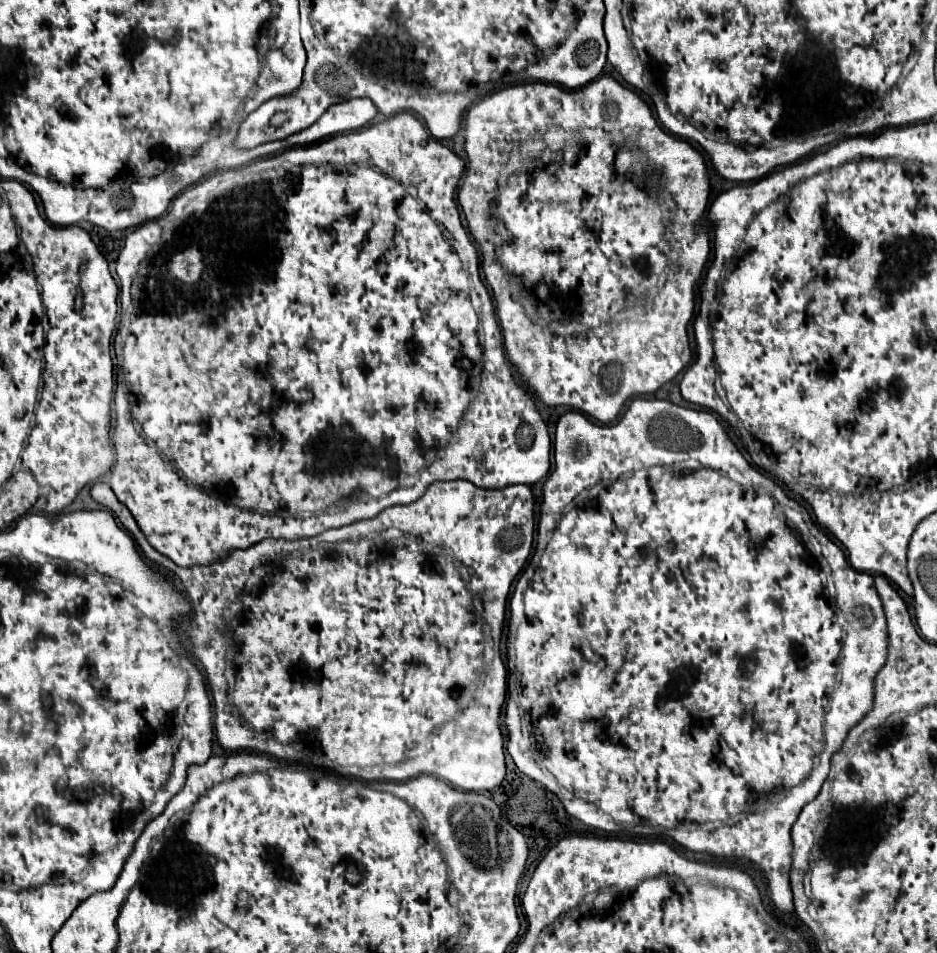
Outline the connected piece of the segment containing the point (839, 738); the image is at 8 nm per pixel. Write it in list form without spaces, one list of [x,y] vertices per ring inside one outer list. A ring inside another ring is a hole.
[[[634,398],[634,400],[632,400],[632,402],[630,402],[630,404],[628,404],[628,408],[626,408],[626,412],[624,412],[624,416],[622,416],[622,418],[620,418],[620,420],[618,420],[618,422],[614,422],[614,424],[600,424],[600,422],[594,422],[594,420],[590,420],[590,418],[586,418],[586,416],[584,416],[584,414],[580,414],[580,412],[574,412],[574,410],[572,410],[572,412],[566,412],[566,414],[564,414],[564,416],[562,416],[562,418],[560,418],[560,420],[558,420],[558,424],[556,424],[556,440],[554,440],[554,470],[552,470],[552,474],[550,474],[550,476],[548,476],[548,480],[546,480],[546,482],[544,482],[544,488],[542,488],[542,492],[543,492],[543,501],[542,501],[542,505],[541,505],[541,510],[540,510],[540,513],[539,513],[539,517],[538,517],[538,534],[540,534],[540,536],[542,536],[542,534],[544,534],[544,530],[540,530],[540,528],[552,528],[552,530],[548,530],[548,532],[550,532],[550,534],[552,534],[552,536],[550,536],[550,540],[548,540],[548,544],[546,544],[546,548],[544,548],[544,554],[542,554],[542,558],[540,558],[540,562],[538,562],[538,566],[536,566],[536,570],[534,570],[534,572],[532,572],[532,570],[526,570],[526,574],[522,574],[522,576],[520,576],[520,580],[518,580],[518,584],[515,584],[515,585],[516,585],[516,588],[514,588],[514,605],[513,605],[513,607],[512,607],[512,606],[511,606],[511,605],[510,605],[510,602],[512,602],[512,598],[511,598],[511,597],[510,597],[510,599],[509,599],[509,605],[508,605],[508,608],[509,608],[509,610],[510,610],[510,622],[508,622],[508,641],[507,641],[507,643],[508,643],[508,645],[507,645],[507,651],[508,651],[508,652],[507,652],[507,658],[508,658],[508,663],[507,663],[507,669],[508,669],[508,671],[509,671],[509,674],[508,674],[508,678],[507,678],[507,686],[508,686],[508,700],[506,700],[506,710],[504,710],[504,732],[506,732],[506,738],[508,738],[508,742],[506,742],[506,750],[508,750],[508,754],[510,754],[510,756],[512,756],[512,760],[514,760],[514,764],[516,764],[516,766],[518,766],[518,770],[520,770],[520,772],[524,772],[524,774],[526,774],[526,776],[528,776],[528,778],[532,778],[532,780],[536,780],[536,782],[540,782],[540,784],[542,784],[542,786],[544,786],[544,788],[548,788],[548,790],[550,790],[550,792],[554,792],[554,794],[556,794],[556,796],[558,796],[558,798],[560,798],[560,802],[562,802],[562,804],[564,804],[564,808],[566,808],[566,812],[568,812],[568,814],[570,814],[570,816],[574,816],[574,818],[578,818],[578,820],[582,820],[582,822],[584,822],[584,824],[586,824],[586,826],[590,826],[590,828],[596,828],[596,829],[601,829],[601,830],[604,830],[604,831],[611,831],[611,829],[613,829],[613,828],[615,828],[615,824],[620,824],[620,826],[636,826],[636,824],[648,824],[648,826],[662,826],[662,828],[664,828],[664,832],[668,832],[668,836],[670,836],[670,837],[671,837],[671,838],[674,838],[674,840],[676,840],[676,842],[678,842],[678,844],[682,844],[682,846],[686,846],[686,848],[688,848],[688,850],[694,850],[694,852],[710,852],[710,854],[714,854],[714,856],[720,856],[720,858],[746,858],[746,860],[752,860],[752,862],[756,862],[756,864],[760,864],[760,866],[762,866],[762,870],[764,870],[764,872],[766,872],[766,876],[768,876],[768,886],[770,886],[770,896],[772,896],[772,902],[774,902],[774,904],[776,904],[776,908],[778,908],[778,910],[782,910],[782,912],[790,912],[790,910],[792,910],[792,906],[794,906],[794,904],[792,904],[792,890],[790,890],[790,882],[788,882],[788,874],[790,874],[790,862],[792,862],[792,840],[790,840],[790,828],[792,828],[792,824],[794,824],[794,822],[796,822],[796,818],[798,818],[798,814],[800,814],[800,810],[802,810],[802,806],[804,806],[804,804],[808,804],[808,802],[810,802],[810,798],[790,798],[790,802],[786,802],[786,796],[784,796],[784,798],[782,798],[782,800],[780,800],[780,802],[774,802],[774,801],[775,801],[775,800],[774,800],[774,795],[775,795],[775,793],[777,793],[777,792],[776,792],[776,788],[784,788],[784,792],[786,792],[786,790],[790,790],[790,786],[798,786],[798,782],[802,782],[802,778],[806,778],[806,774],[812,774],[812,771],[811,771],[811,773],[810,773],[810,770],[814,770],[814,790],[820,790],[820,786],[822,786],[822,782],[824,782],[824,780],[826,780],[826,778],[827,778],[827,777],[828,777],[828,770],[830,770],[830,758],[832,758],[832,754],[834,754],[834,752],[838,752],[838,750],[840,750],[840,748],[842,748],[842,744],[844,744],[844,740],[846,740],[846,734],[848,734],[848,730],[850,730],[850,728],[852,728],[852,726],[856,726],[856,724],[858,724],[858,722],[860,722],[860,720],[862,720],[862,718],[864,718],[864,716],[866,716],[866,714],[868,714],[868,712],[870,712],[870,710],[872,710],[872,698],[874,698],[874,678],[876,678],[876,674],[878,674],[878,672],[880,672],[880,668],[882,668],[882,666],[884,666],[884,664],[886,664],[886,656],[888,656],[888,630],[886,630],[886,618],[884,618],[884,610],[882,610],[882,602],[880,602],[880,598],[878,598],[878,594],[876,594],[876,588],[874,588],[874,580],[872,580],[872,576],[870,576],[870,574],[864,574],[864,572],[858,572],[858,570],[854,570],[854,568],[852,568],[852,566],[848,566],[848,562],[846,562],[846,558],[844,558],[844,552],[842,552],[842,550],[840,550],[840,546],[838,546],[838,544],[834,544],[834,542],[832,542],[832,541],[833,541],[833,539],[832,539],[832,538],[831,538],[831,537],[830,537],[830,536],[829,536],[829,535],[828,535],[828,534],[826,534],[826,533],[825,533],[825,532],[824,532],[824,531],[823,531],[823,530],[822,530],[822,529],[821,529],[821,528],[820,528],[820,527],[819,527],[819,526],[818,526],[818,525],[817,525],[817,523],[816,523],[816,522],[815,522],[815,526],[814,526],[814,524],[812,524],[812,522],[810,522],[810,520],[808,520],[808,516],[806,516],[806,514],[804,514],[804,510],[803,510],[803,509],[804,509],[804,508],[803,508],[803,506],[802,506],[802,505],[801,505],[801,504],[798,504],[798,502],[794,502],[794,500],[792,500],[792,498],[788,498],[788,496],[786,496],[786,494],[784,494],[784,490],[780,490],[780,486],[776,486],[776,484],[774,484],[774,482],[772,482],[772,480],[770,480],[770,478],[766,478],[766,476],[762,476],[762,474],[760,474],[760,472],[758,472],[758,470],[756,470],[756,468],[754,468],[754,466],[750,466],[750,464],[748,464],[748,462],[746,462],[746,459],[745,459],[745,458],[744,458],[744,456],[743,456],[743,455],[742,455],[742,453],[741,453],[741,452],[739,452],[739,450],[738,450],[738,448],[737,448],[737,447],[736,447],[736,446],[734,446],[734,442],[732,442],[732,440],[730,440],[730,438],[728,438],[728,434],[726,434],[726,430],[724,430],[724,425],[723,425],[723,423],[722,423],[722,422],[721,422],[721,421],[720,421],[720,420],[719,420],[719,418],[717,418],[717,417],[716,417],[716,415],[715,415],[715,414],[714,414],[714,413],[712,413],[712,412],[698,412],[698,410],[692,410],[692,408],[682,408],[682,406],[676,406],[676,404],[672,404],[672,402],[670,402],[670,401],[668,401],[668,400],[656,400],[656,398],[652,398],[652,400],[650,400],[650,398],[648,398],[648,400],[646,400],[646,398]],[[821,556],[824,556],[824,558],[826,558],[826,560],[828,560],[828,564],[830,564],[830,568],[832,568],[832,578],[834,578],[834,584],[836,584],[836,597],[835,597],[835,598],[834,598],[834,600],[835,600],[835,603],[836,603],[836,604],[837,604],[837,606],[838,606],[838,607],[837,607],[837,606],[836,606],[836,605],[835,605],[835,603],[834,603],[834,600],[832,600],[832,596],[830,596],[830,594],[828,594],[828,590],[826,590],[826,583],[827,583],[827,576],[826,576],[826,574],[825,574],[825,572],[824,572],[824,571],[823,571],[823,570],[822,570],[822,569],[821,569],[821,568],[820,568],[820,566],[818,566],[818,562],[817,562],[817,560],[818,560],[818,558],[820,558],[820,557],[821,557]]]

